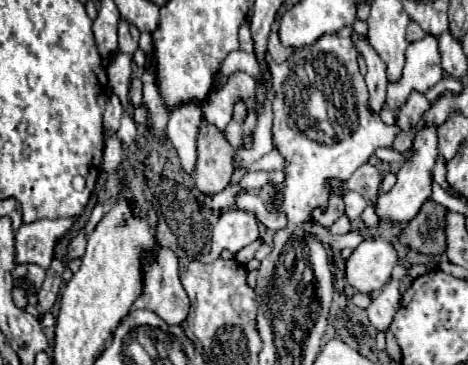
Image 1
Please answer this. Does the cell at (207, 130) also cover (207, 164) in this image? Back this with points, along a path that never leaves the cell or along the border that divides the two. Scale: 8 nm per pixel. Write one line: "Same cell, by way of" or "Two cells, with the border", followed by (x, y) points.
Same cell, by way of (212, 146)

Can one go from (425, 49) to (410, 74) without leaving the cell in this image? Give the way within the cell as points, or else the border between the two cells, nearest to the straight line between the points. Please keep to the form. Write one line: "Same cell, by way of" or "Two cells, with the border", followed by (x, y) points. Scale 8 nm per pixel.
Same cell, by way of (416, 62)

